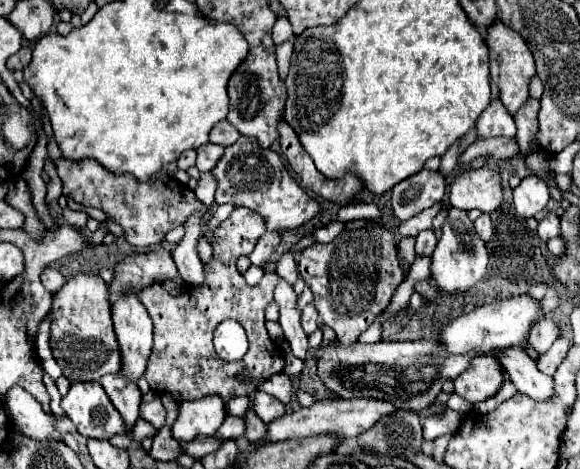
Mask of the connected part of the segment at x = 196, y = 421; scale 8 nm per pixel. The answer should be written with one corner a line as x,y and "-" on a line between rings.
206,396
194,402
182,402
178,418
172,424
172,438
190,442
198,436
210,436
221,426
226,417
225,404
218,396

